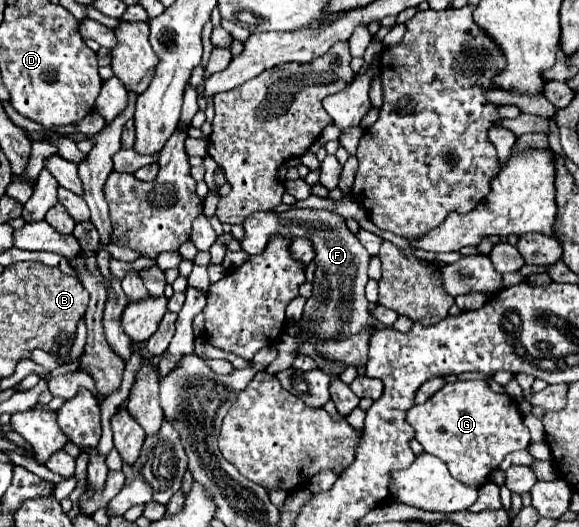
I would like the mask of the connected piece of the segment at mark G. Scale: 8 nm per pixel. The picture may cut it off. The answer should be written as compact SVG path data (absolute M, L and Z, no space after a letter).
M487 380L449 382L429 402L409 408L405 418L423 450L447 462L451 476L473 488L483 486L509 452L527 448L531 440L515 400L495 394Z

